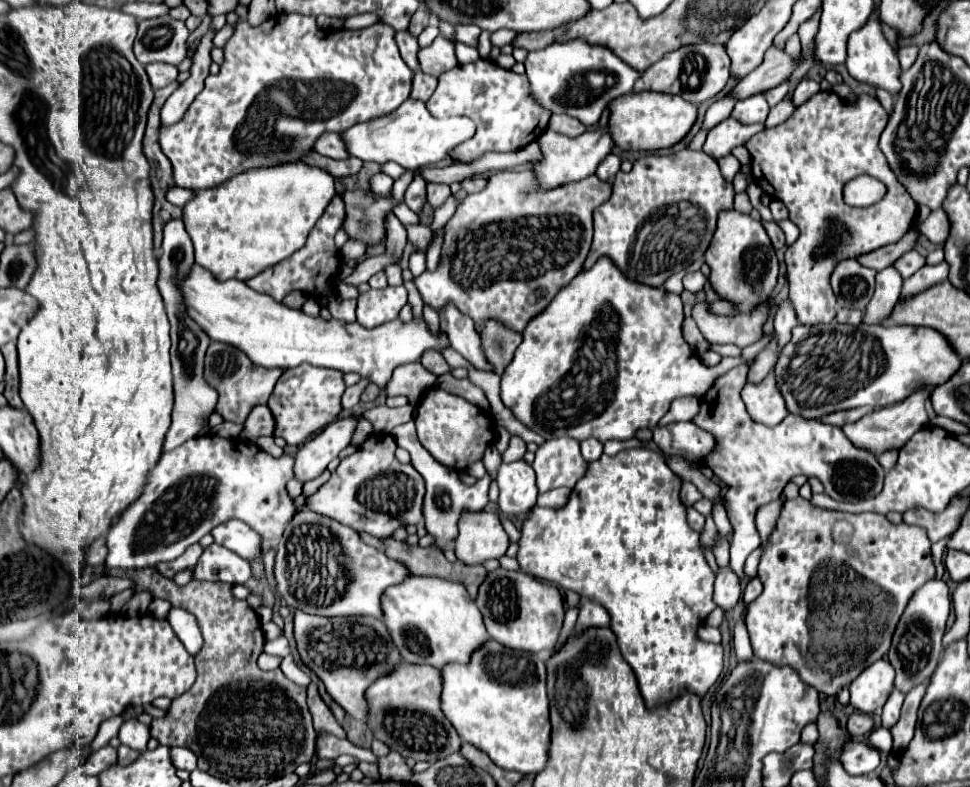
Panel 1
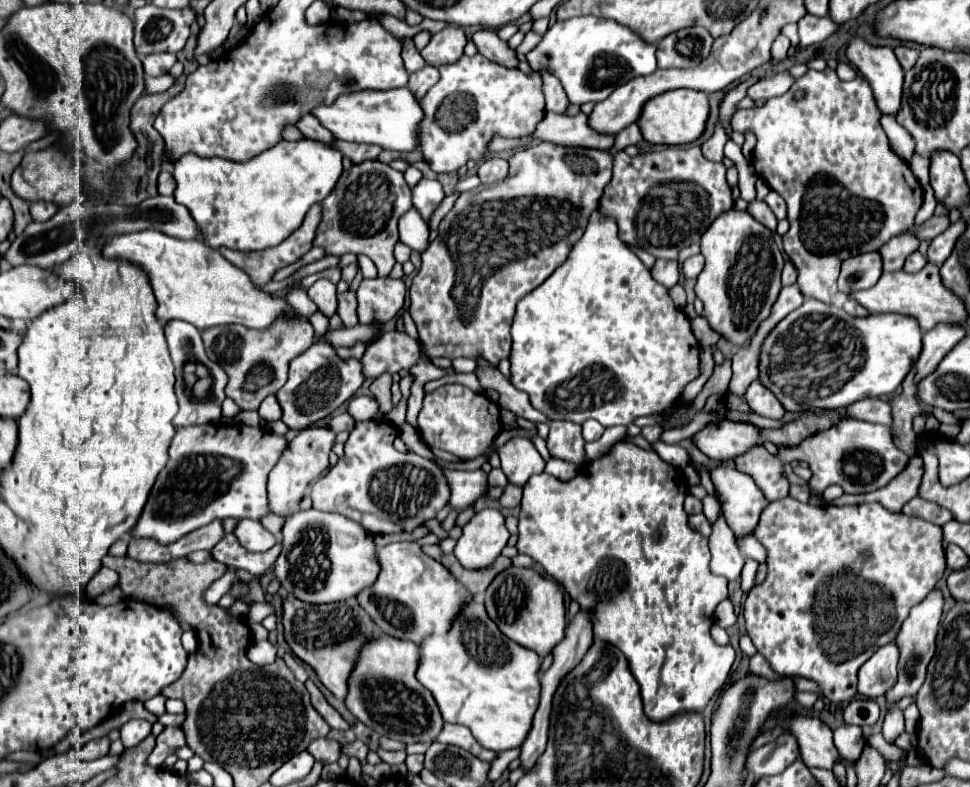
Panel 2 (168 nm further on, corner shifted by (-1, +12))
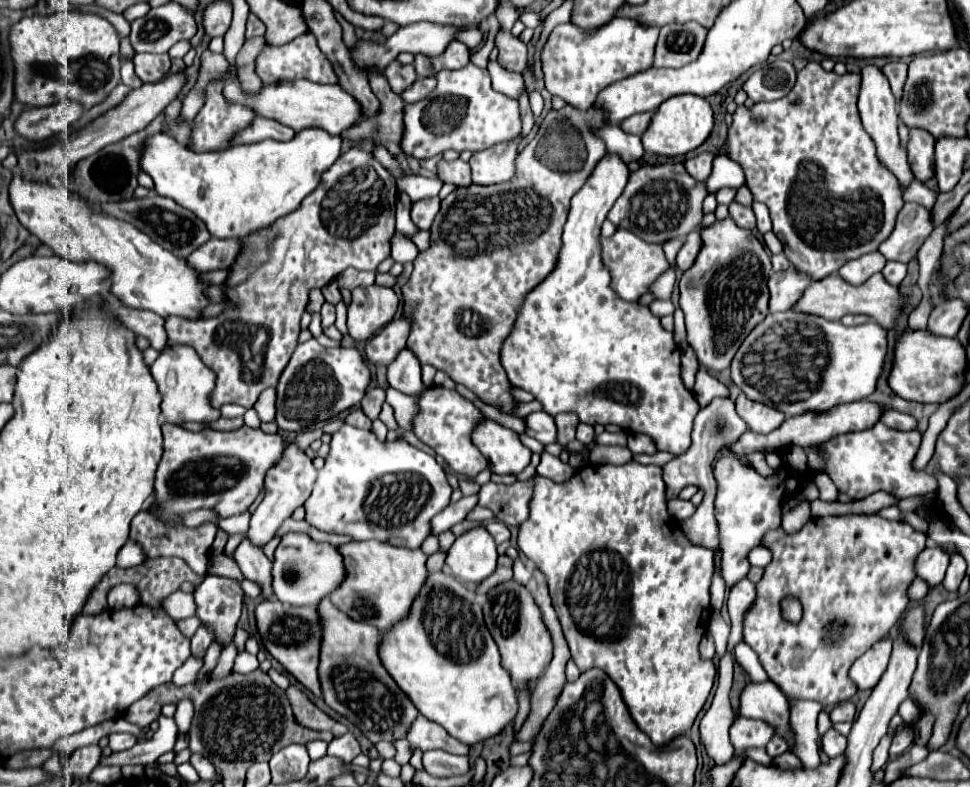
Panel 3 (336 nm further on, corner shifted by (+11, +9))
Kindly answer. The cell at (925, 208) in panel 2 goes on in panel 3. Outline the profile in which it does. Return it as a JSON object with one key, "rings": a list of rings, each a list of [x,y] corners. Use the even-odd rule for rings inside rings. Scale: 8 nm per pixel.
{"rings":[[[907,202],[899,212],[897,226],[891,238],[887,238],[883,246],[879,246],[879,252],[887,260],[897,260],[907,264],[911,258],[915,258],[917,250],[921,248],[925,238],[933,232],[933,228],[935,226],[931,212],[919,204]]]}

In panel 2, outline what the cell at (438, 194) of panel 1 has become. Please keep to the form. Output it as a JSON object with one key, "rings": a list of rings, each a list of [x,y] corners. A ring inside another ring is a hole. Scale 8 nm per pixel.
{"rings":[[[477,53],[441,65],[439,73],[441,79],[421,99],[425,119],[419,145],[437,175],[457,171],[471,157],[475,161],[483,159],[483,147],[495,133],[503,137],[529,135],[545,115],[543,77],[539,71],[523,73],[519,67],[505,67]]]}

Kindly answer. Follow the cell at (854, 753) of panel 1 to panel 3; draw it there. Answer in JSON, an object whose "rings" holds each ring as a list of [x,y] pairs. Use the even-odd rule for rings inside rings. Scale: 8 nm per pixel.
{"rings":[[[833,728],[827,730],[827,734],[821,740],[823,740],[823,750],[829,758],[835,758],[835,756],[843,754],[845,748],[847,748],[847,738],[843,734],[839,734],[837,730],[833,730]]]}

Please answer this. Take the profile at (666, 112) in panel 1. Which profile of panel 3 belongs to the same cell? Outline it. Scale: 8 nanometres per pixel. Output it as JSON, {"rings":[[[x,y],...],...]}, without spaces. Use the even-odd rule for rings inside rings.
{"rings":[[[683,94],[683,96],[669,98],[667,102],[663,102],[663,106],[657,108],[657,114],[651,120],[651,126],[643,134],[643,146],[645,146],[645,152],[651,152],[651,154],[681,156],[699,148],[709,138],[711,130],[713,130],[713,110],[709,102],[701,96]]]}

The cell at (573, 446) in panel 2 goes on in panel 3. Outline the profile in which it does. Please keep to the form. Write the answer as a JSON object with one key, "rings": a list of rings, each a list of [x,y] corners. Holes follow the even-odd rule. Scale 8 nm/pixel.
{"rings":[[[565,412],[555,416],[557,428],[559,428],[559,444],[565,448],[569,442],[575,440],[575,428],[579,424],[579,416],[575,412]]]}

